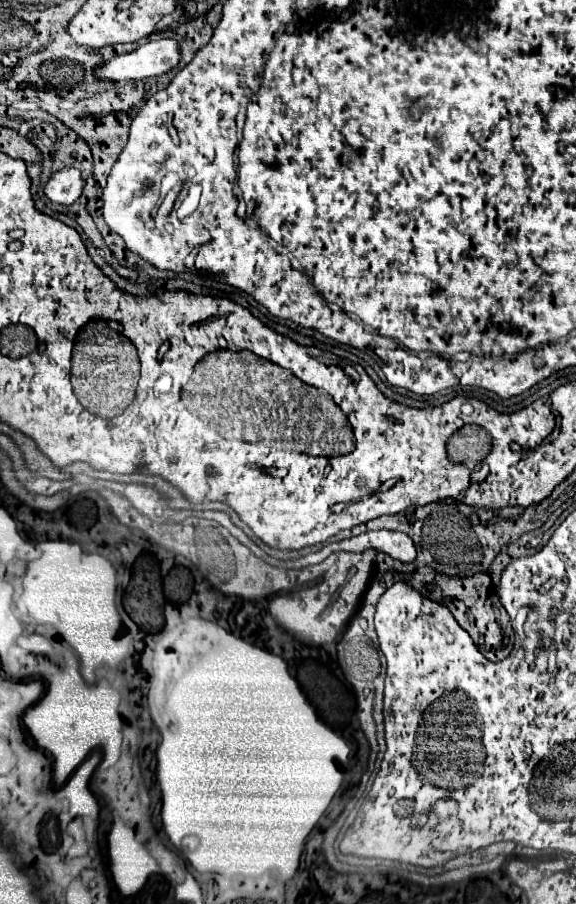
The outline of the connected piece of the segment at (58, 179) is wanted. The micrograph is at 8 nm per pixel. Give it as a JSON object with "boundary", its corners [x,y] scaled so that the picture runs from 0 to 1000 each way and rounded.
{"boundary":[[[106,187],[89,194],[85,202],[78,205],[78,216],[92,225],[123,227],[137,220],[144,209],[144,196],[137,187]]]}

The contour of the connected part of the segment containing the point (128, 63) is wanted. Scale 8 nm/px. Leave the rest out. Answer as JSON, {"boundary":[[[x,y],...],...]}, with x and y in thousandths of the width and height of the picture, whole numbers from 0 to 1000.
{"boundary":[[[269,43],[248,48],[224,61],[196,63],[179,74],[168,74],[165,83],[189,90],[252,87],[293,81],[311,72],[311,67],[314,61],[304,43]]]}

